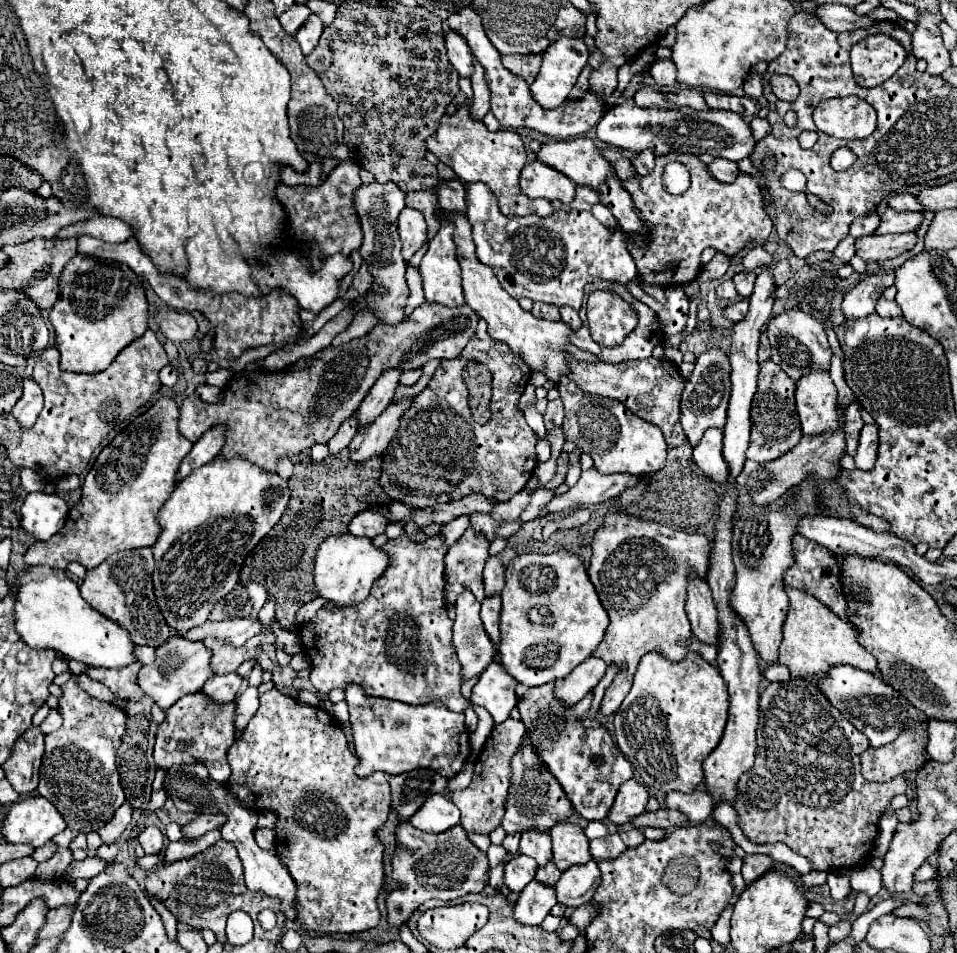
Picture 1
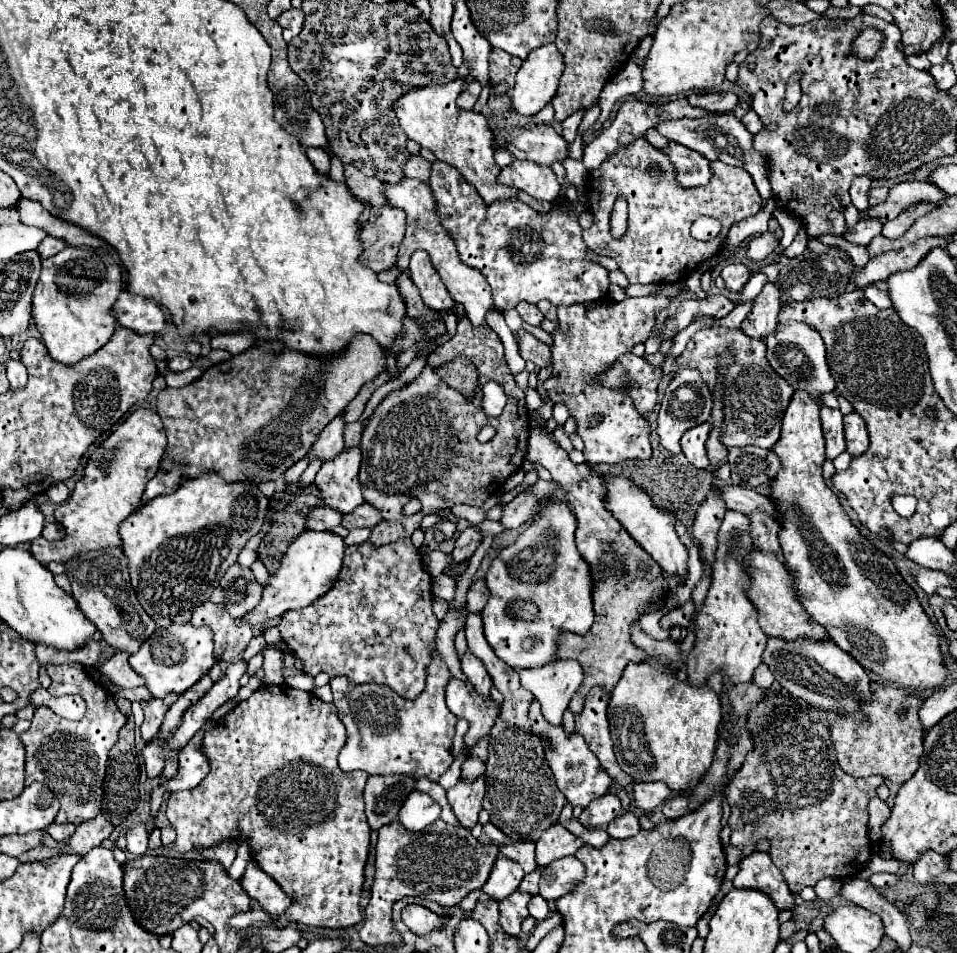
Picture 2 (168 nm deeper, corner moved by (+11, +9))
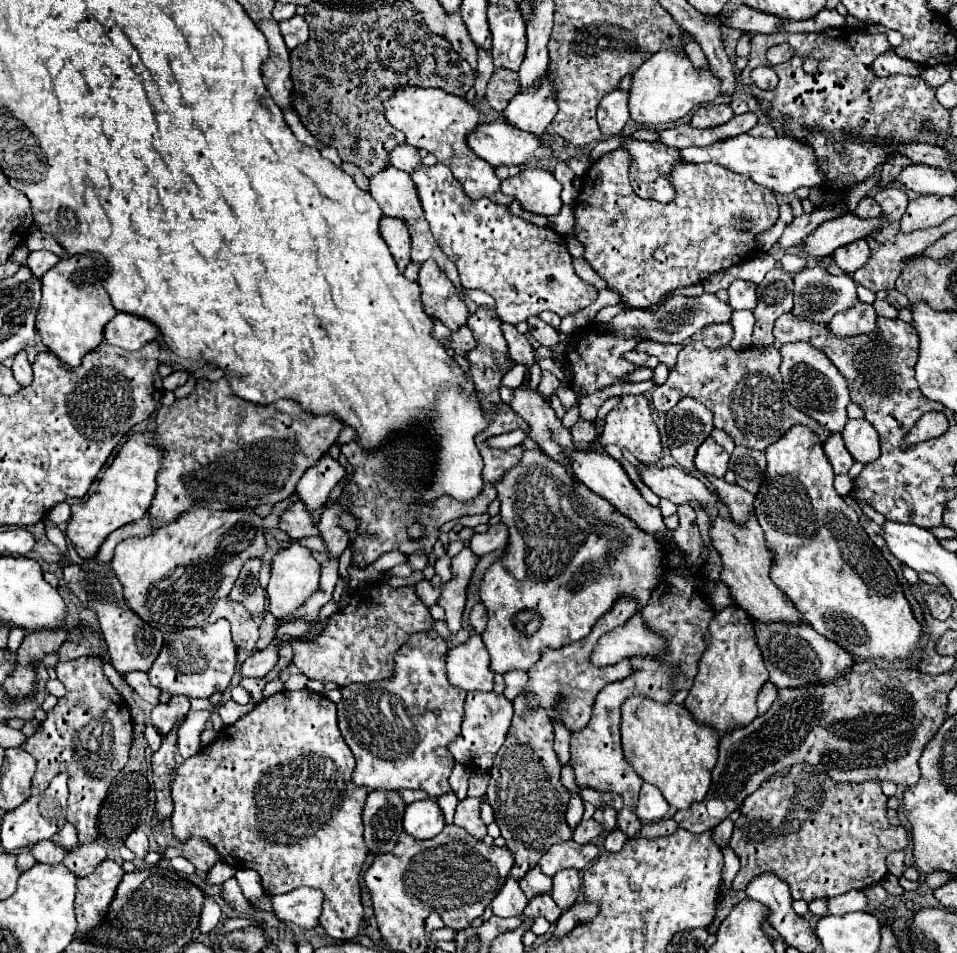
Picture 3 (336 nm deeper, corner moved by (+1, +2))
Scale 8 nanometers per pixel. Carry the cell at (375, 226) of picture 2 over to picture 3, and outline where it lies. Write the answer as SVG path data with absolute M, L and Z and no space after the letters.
M381 218L379 224L381 238L387 242L389 250L393 252L393 258L397 260L399 272L405 272L405 266L409 264L409 252L411 252L411 238L407 224L401 218Z

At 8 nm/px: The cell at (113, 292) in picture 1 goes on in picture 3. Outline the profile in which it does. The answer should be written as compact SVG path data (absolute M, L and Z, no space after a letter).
M91 254L63 258L41 278L43 298L37 312L37 330L43 344L71 368L77 368L83 362L83 356L93 352L105 340L103 328L117 314L109 294L103 288L105 278L107 262L101 256Z

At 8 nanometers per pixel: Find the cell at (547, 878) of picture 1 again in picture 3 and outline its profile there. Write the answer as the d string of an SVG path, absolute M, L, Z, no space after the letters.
M537 894L537 896L533 896L533 898L529 900L529 904L527 904L527 908L525 908L523 914L525 914L527 918L529 918L529 916L531 916L531 918L543 916L543 918L547 918L551 924L555 924L557 918L561 916L561 910L559 910L559 906L553 902L553 898L551 898L549 894Z

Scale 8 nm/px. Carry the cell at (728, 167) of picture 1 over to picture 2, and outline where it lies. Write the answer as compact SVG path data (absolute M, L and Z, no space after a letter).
M673 141L667 147L663 147L661 151L675 165L677 183L681 187L689 189L689 187L701 187L701 185L709 183L709 179L711 179L709 161L705 157L701 157L697 151L681 147L681 145L673 143Z

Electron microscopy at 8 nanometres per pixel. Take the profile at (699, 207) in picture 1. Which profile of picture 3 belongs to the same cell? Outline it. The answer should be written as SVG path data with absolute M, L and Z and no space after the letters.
M619 148L597 160L583 180L583 190L575 202L575 236L585 246L585 260L607 280L611 290L623 294L623 302L633 308L647 308L663 294L707 280L719 270L727 270L739 264L755 252L755 236L771 228L779 216L777 200L771 190L735 174L719 164L679 164L671 172L671 184L677 196L669 204L639 198L629 184L630 155Z

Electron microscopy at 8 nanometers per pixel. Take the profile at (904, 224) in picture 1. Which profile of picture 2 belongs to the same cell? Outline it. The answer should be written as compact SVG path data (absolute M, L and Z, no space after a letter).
M859 219L857 225L847 229L843 233L843 239L853 243L853 245L867 245L877 233L881 233L881 221L879 219Z

